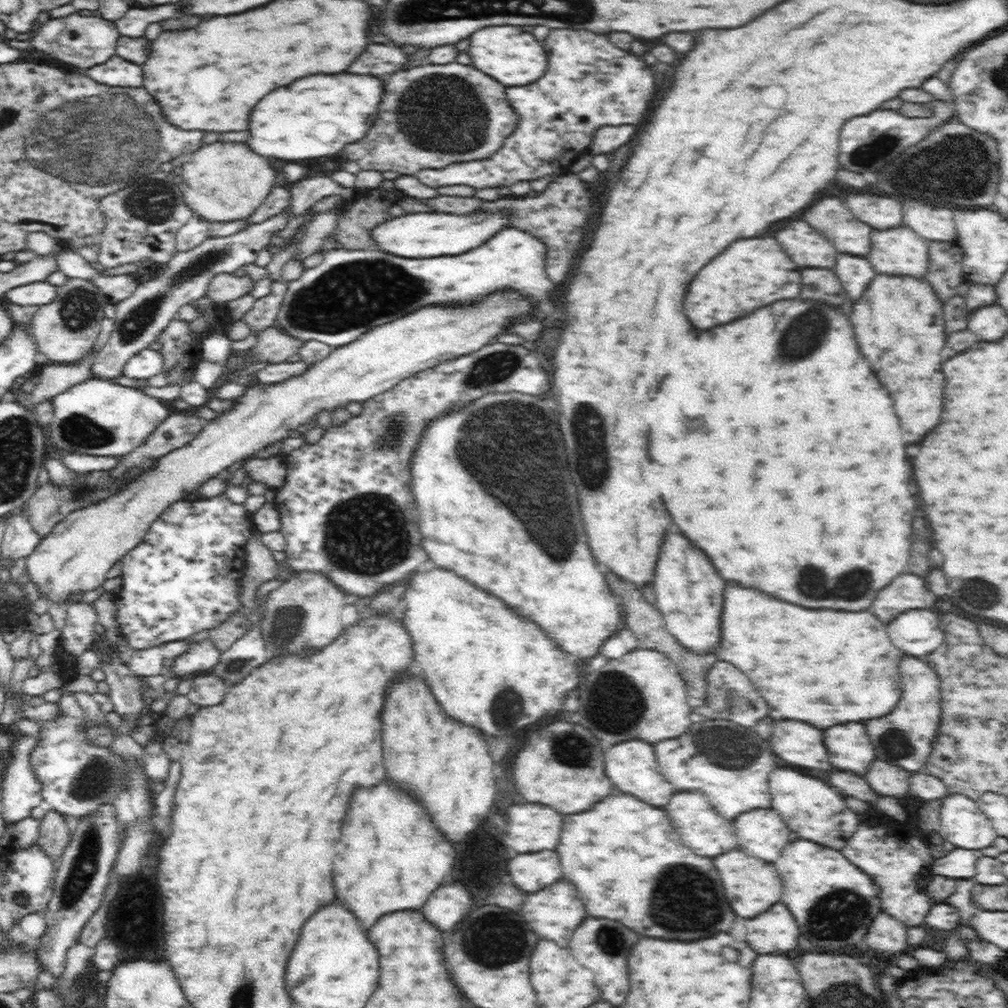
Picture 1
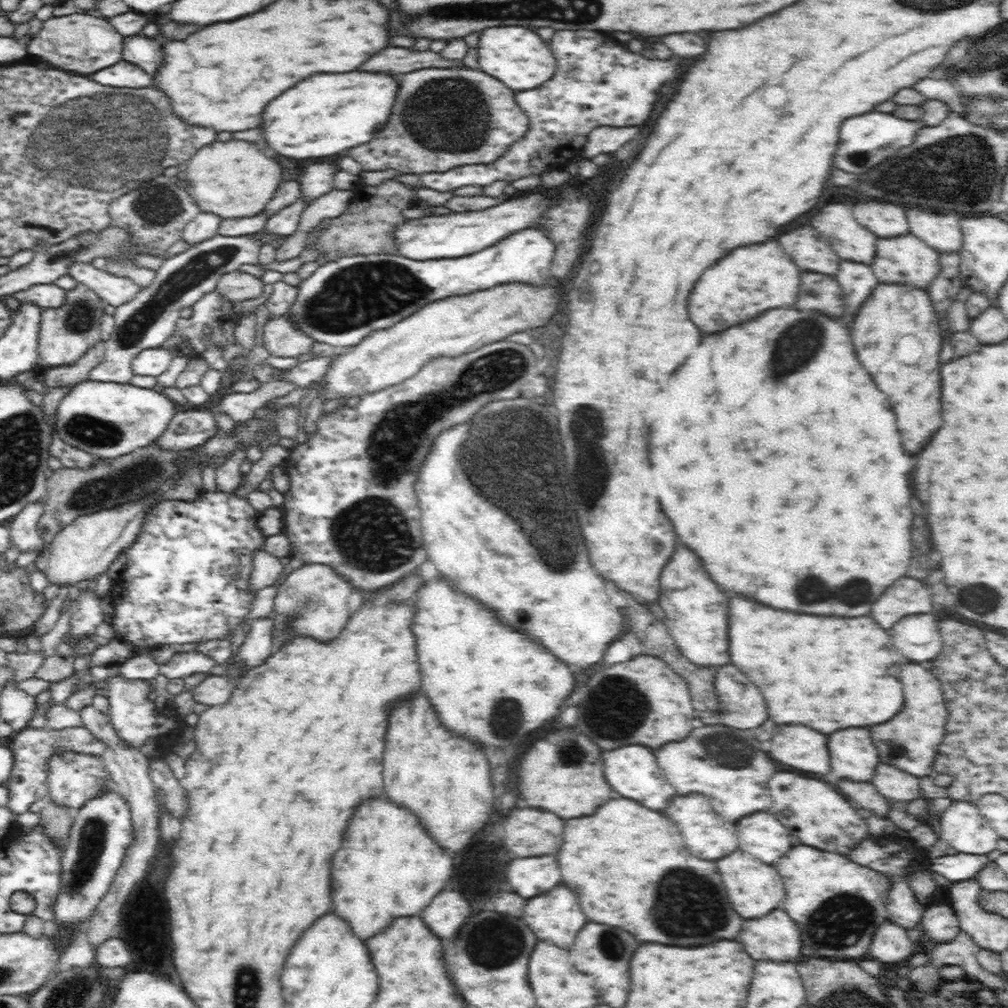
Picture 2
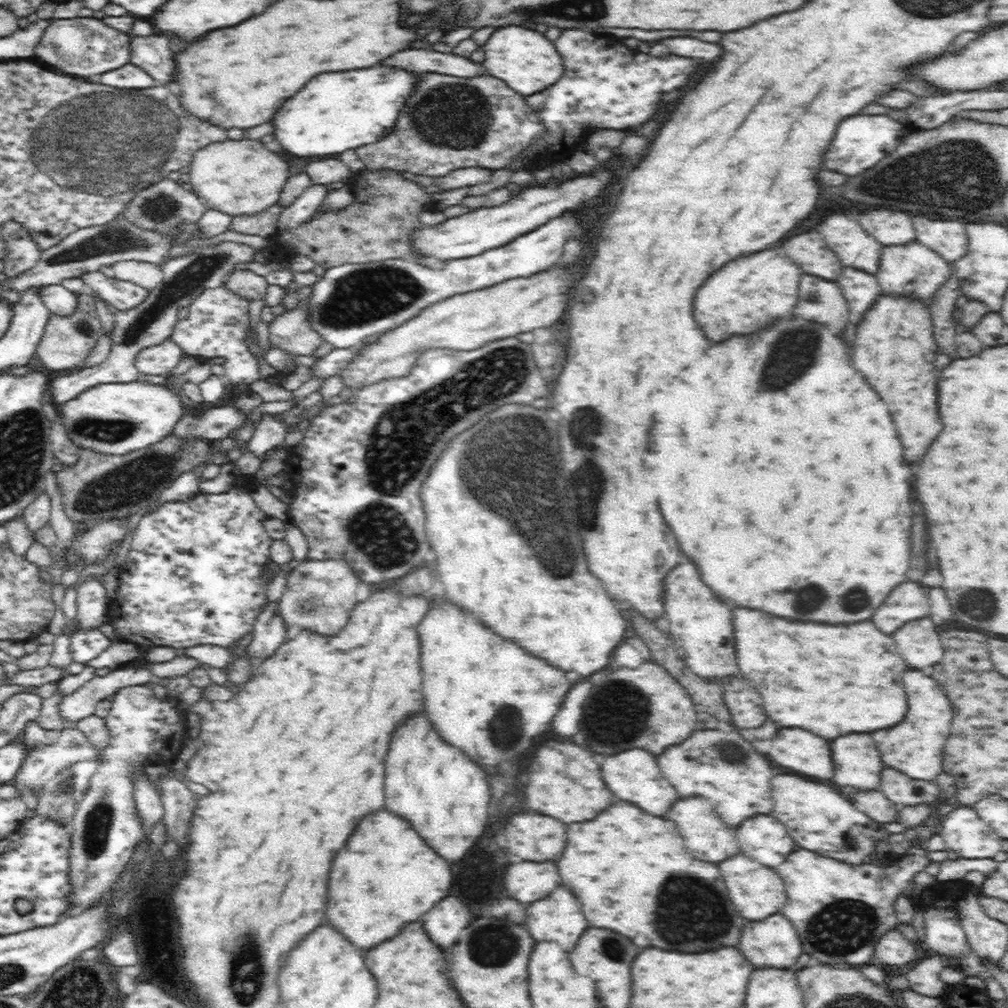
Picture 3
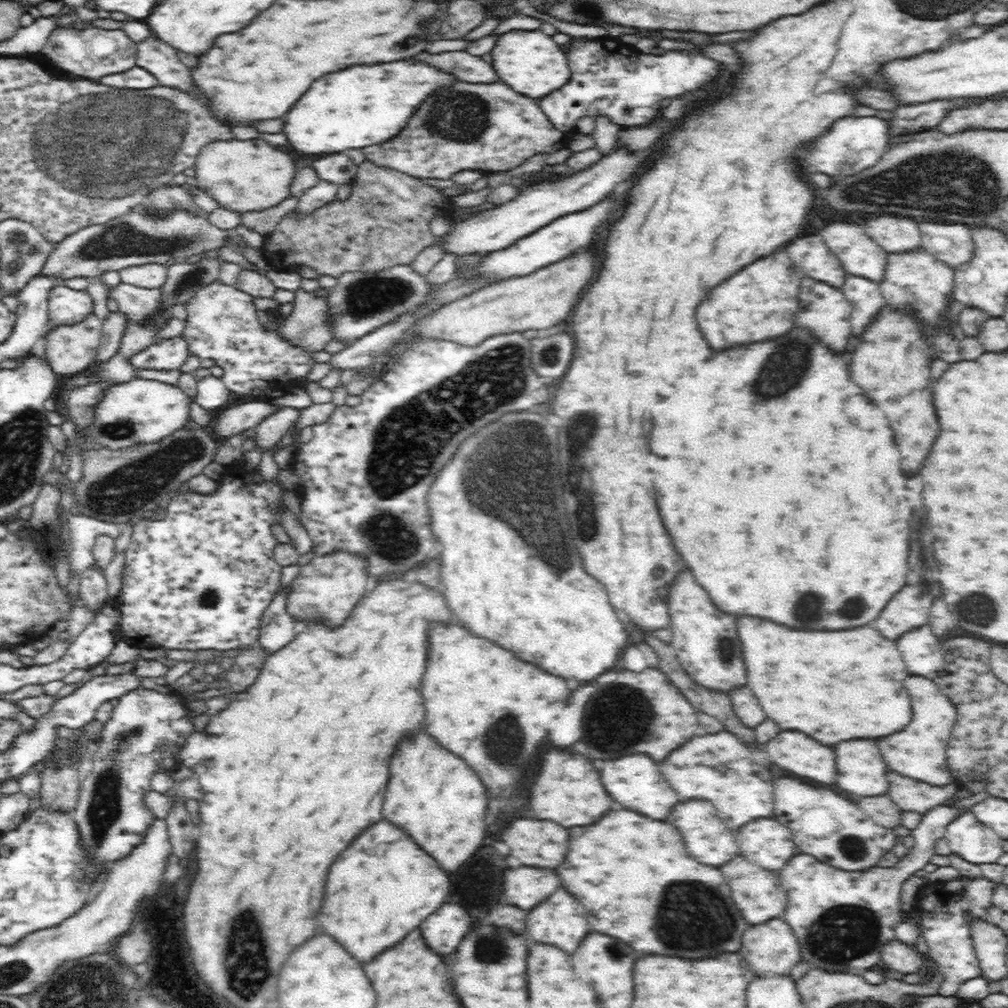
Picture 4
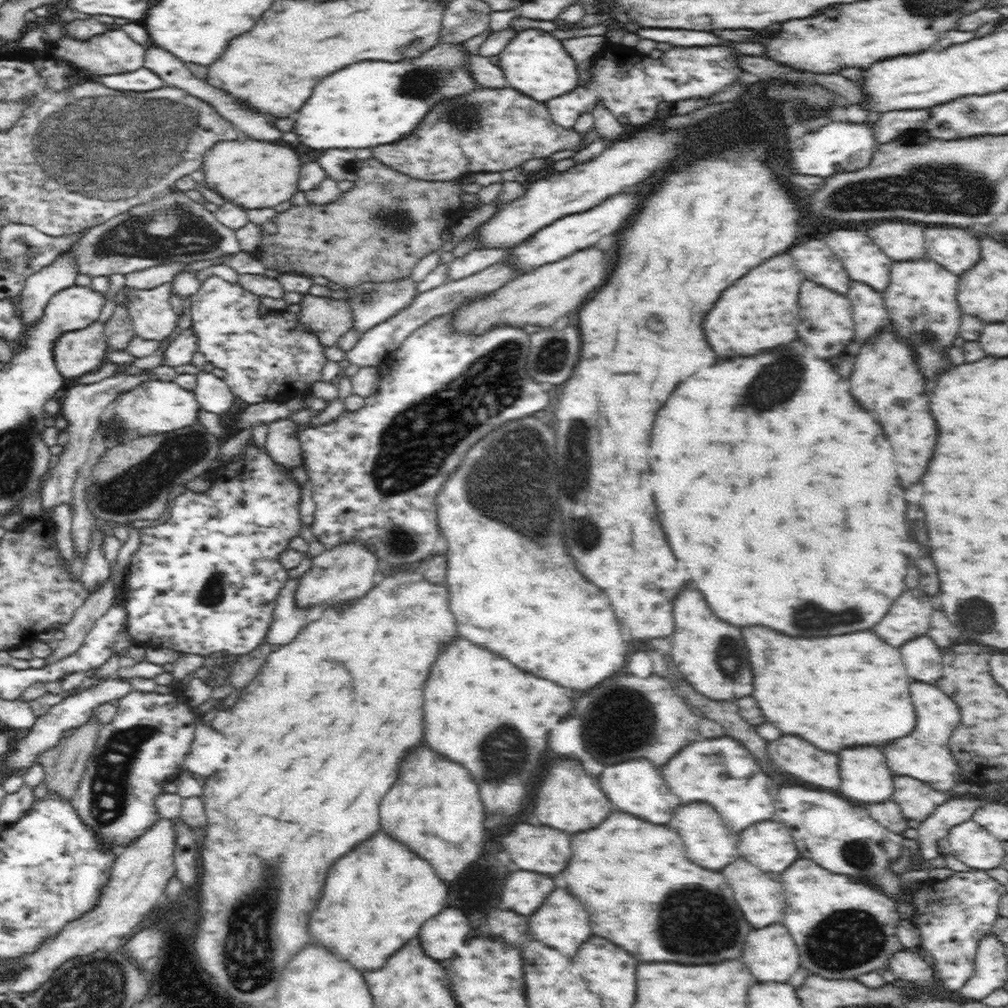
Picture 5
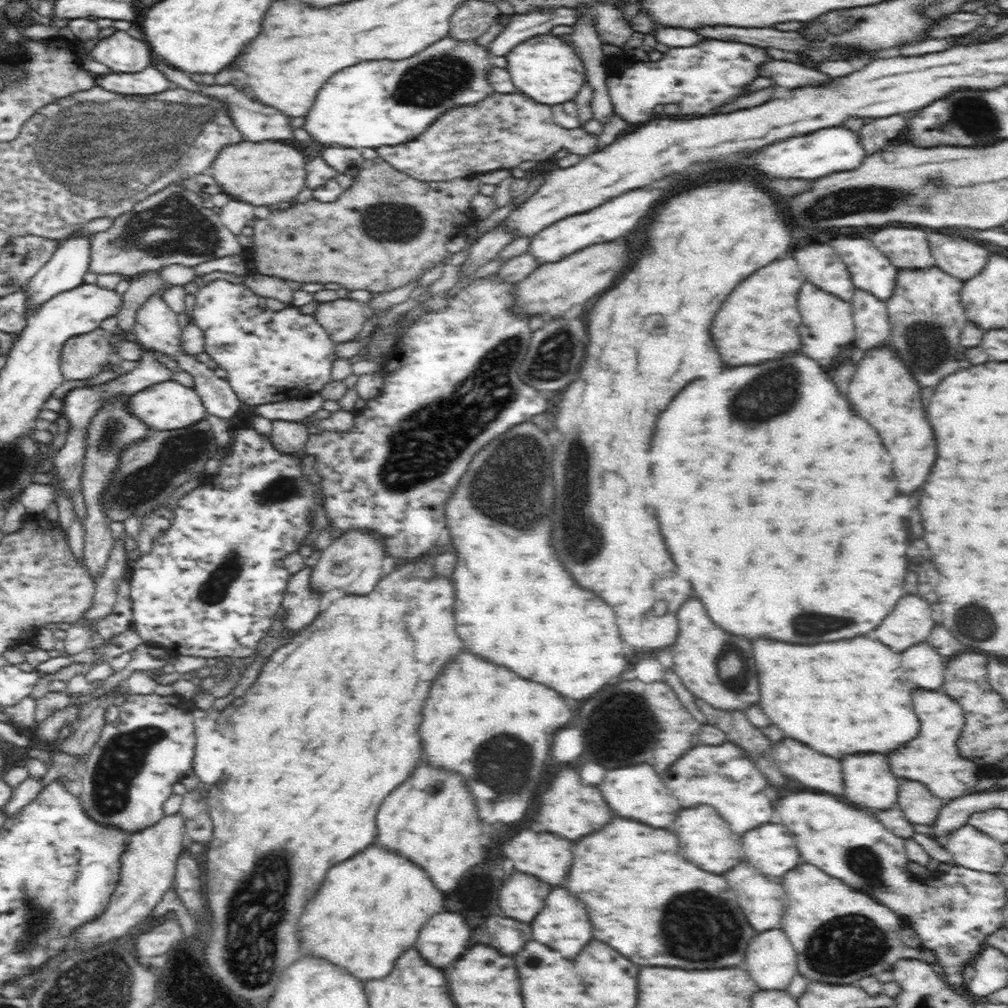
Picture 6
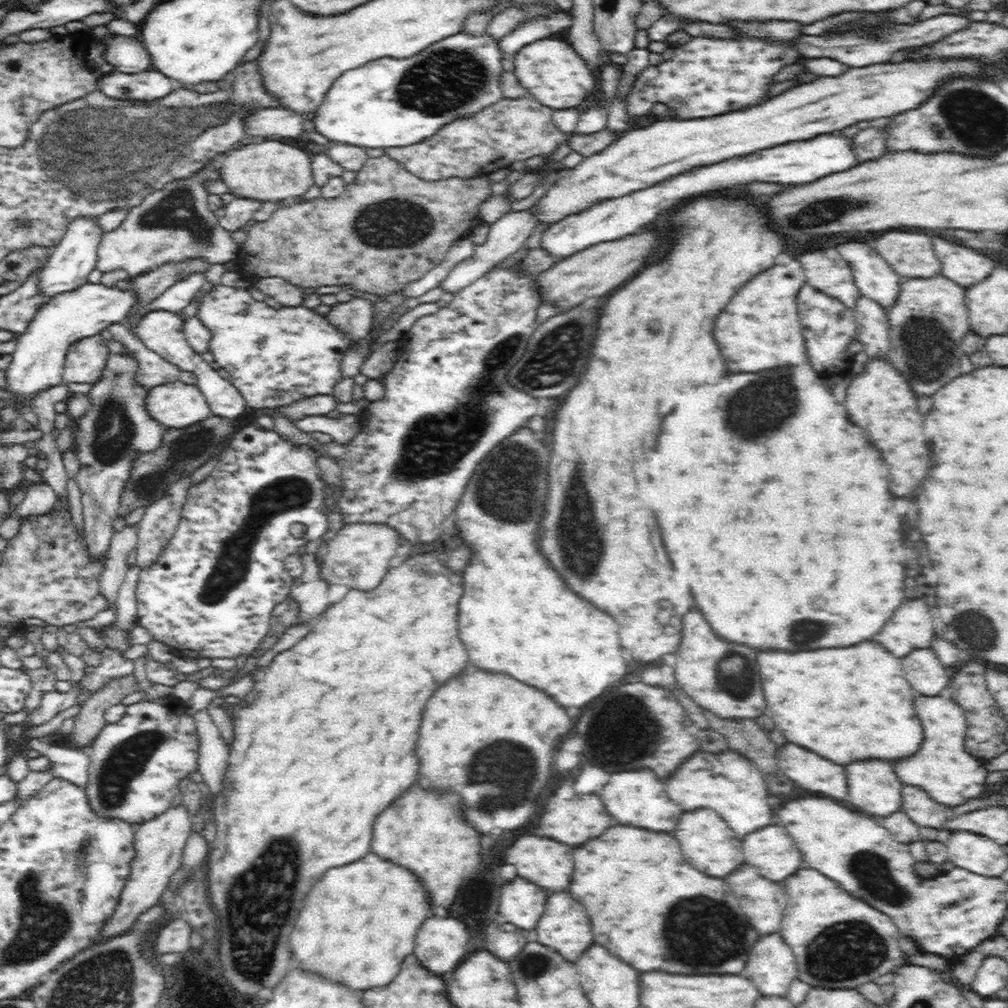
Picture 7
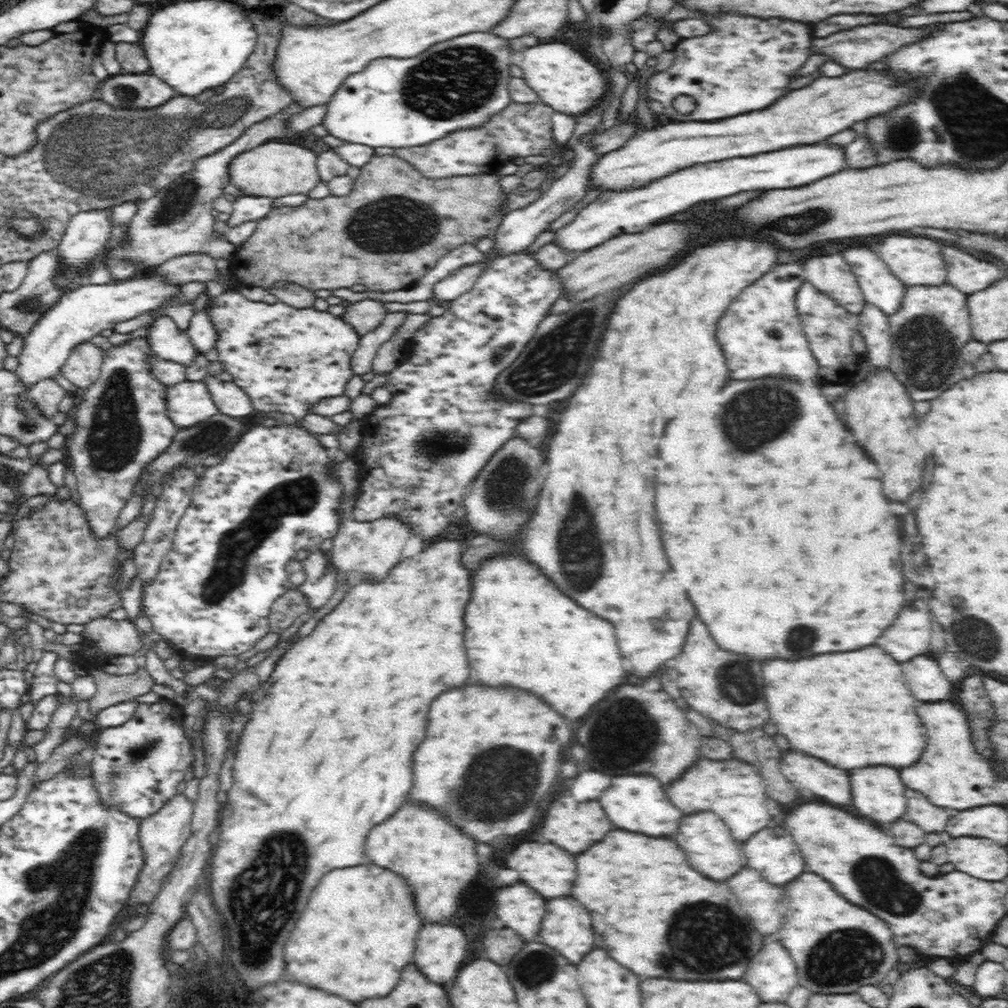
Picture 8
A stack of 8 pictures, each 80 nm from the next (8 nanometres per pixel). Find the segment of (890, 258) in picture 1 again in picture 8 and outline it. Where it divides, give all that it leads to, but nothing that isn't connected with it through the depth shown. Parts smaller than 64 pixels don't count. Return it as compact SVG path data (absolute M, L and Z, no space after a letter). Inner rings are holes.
M948 282L939 286L906 285L902 305L896 313L888 315L892 341L892 356L888 369L906 387L912 400L932 400L940 396L944 390L948 390L954 382L966 378L963 366L965 361L956 358L963 358L962 348L973 338L967 298L967 294Z

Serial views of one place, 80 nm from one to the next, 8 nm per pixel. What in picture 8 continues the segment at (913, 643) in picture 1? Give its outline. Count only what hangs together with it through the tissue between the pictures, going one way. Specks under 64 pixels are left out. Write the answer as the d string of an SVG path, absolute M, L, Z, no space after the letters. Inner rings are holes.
M931 653L920 654L902 663L902 670L912 694L920 701L936 702L951 700L954 684L950 682L935 656Z

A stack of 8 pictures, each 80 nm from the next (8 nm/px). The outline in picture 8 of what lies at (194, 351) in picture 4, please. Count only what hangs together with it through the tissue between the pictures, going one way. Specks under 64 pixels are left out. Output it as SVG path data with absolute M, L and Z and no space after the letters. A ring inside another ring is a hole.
M229 286L204 308L216 329L217 361L232 375L233 383L240 387L252 401L252 407L262 412L282 412L297 420L309 413L310 406L326 398L340 396L346 382L352 378L350 356L358 348L360 335L340 316L334 318L327 311L311 308L298 309L282 302L265 304L248 300L237 287Z

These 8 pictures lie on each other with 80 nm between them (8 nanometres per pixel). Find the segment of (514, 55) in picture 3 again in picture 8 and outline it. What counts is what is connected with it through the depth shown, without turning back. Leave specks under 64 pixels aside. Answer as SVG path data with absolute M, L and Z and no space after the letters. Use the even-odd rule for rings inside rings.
M540 41L522 52L519 64L523 80L540 97L540 102L561 114L578 116L597 105L607 90L605 71L592 65L576 47L564 42Z

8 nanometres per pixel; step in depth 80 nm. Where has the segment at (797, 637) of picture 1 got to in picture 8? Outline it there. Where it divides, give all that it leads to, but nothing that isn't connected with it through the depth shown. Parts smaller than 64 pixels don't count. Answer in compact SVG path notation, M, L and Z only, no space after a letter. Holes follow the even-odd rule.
M876 644L868 646L866 650L854 650L854 654L822 654L822 658L808 658L806 662L770 662L770 666L762 666L762 681L764 681L764 697L769 710L769 720L776 725L777 732L788 738L794 750L816 756L836 768L854 770L854 768L884 764L884 766L894 766L894 769L906 769L921 758L928 744L928 733L916 714L916 698L906 684L902 664L894 662L894 658Z

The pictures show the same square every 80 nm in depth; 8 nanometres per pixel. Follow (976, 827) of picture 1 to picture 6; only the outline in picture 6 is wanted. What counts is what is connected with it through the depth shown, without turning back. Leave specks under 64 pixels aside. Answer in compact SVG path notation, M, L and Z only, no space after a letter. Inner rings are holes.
M969 824L949 832L947 837L945 849L952 854L951 858L958 866L990 874L1001 872L1007 858L1003 842Z

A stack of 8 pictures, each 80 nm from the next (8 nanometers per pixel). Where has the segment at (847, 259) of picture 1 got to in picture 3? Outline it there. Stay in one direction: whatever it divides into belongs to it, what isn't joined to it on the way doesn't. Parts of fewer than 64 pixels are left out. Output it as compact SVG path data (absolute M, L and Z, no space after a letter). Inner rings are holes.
M843 266L836 280L850 311L850 322L860 322L862 314L877 300L882 291L875 273Z

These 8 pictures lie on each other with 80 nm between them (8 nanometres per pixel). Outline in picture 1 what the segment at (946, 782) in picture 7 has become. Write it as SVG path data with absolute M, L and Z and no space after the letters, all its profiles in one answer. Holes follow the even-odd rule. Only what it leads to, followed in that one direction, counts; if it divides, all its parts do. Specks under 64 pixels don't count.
M903 654L899 661L899 671L901 697L894 706L894 714L890 714L890 718L874 718L874 722L862 723L876 749L878 759L901 766L908 775L923 774L932 752L934 737L937 736L938 722L941 721L941 680L938 680L933 668L911 654Z

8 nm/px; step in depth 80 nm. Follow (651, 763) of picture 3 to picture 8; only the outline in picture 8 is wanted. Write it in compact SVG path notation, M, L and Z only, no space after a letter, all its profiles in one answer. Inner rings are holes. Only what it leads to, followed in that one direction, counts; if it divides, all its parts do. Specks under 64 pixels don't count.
M650 774L614 776L610 788L602 790L598 801L608 820L616 828L630 832L642 832L648 836L670 836L678 830L682 820L682 812L668 800L662 784L656 778L650 778Z

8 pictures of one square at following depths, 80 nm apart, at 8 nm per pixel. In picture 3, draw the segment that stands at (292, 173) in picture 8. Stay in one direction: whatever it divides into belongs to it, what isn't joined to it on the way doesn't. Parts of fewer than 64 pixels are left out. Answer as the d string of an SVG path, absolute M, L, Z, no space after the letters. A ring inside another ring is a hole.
M243 138L213 142L194 154L189 165L192 191L207 209L220 211L229 217L253 215L276 205L288 176L288 162L270 152L262 140Z

